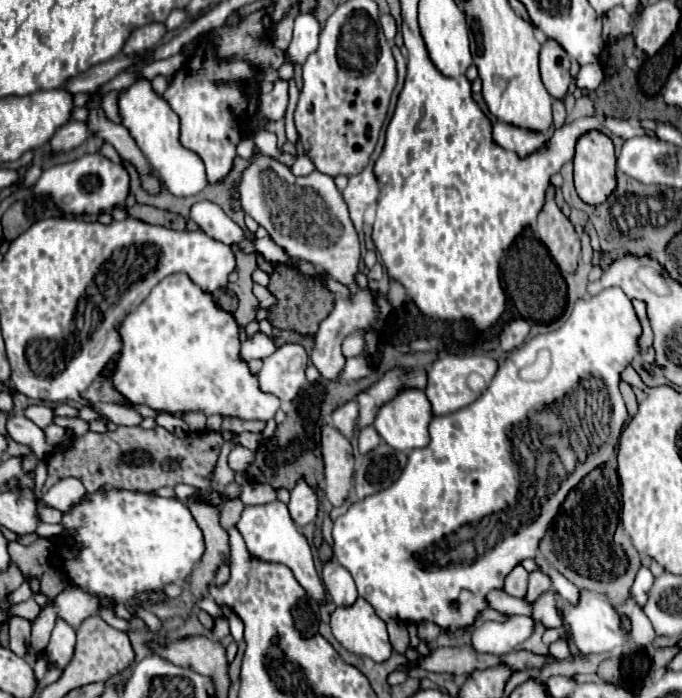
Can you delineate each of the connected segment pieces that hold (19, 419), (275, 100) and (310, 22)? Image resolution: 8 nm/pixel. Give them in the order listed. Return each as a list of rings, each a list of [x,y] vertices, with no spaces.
[[[12,415],[6,421],[6,431],[8,435],[16,441],[16,443],[24,443],[28,447],[32,447],[34,455],[38,459],[46,459],[52,455],[54,447],[46,445],[44,441],[44,431],[40,427],[36,427],[30,419],[26,419],[24,415]]]
[[[276,79],[272,93],[266,95],[266,97],[262,97],[258,101],[258,109],[270,121],[282,119],[284,117],[284,111],[286,111],[286,105],[288,105],[288,83],[284,79]]]
[[[312,13],[298,15],[294,21],[292,43],[286,49],[288,61],[304,63],[304,59],[318,47],[318,33],[320,33],[320,25]]]

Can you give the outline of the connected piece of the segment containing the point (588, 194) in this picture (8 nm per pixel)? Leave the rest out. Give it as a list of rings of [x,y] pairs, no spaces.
[[[590,131],[576,145],[574,155],[574,183],[578,197],[588,205],[604,203],[616,189],[616,155],[614,143],[600,131]]]

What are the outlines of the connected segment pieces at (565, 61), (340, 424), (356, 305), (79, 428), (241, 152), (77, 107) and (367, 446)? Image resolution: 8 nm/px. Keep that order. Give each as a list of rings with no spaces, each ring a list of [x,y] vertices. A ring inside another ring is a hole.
[[[546,39],[540,49],[540,73],[542,73],[542,83],[546,85],[548,93],[552,97],[562,99],[566,95],[566,89],[572,81],[570,75],[570,57],[568,53],[560,47],[558,41]]]
[[[348,401],[344,405],[340,405],[334,413],[332,413],[332,425],[346,437],[350,437],[354,433],[354,425],[356,425],[356,415],[358,415],[358,407],[356,401]]]
[[[358,291],[352,299],[354,301],[344,299],[344,297],[336,297],[332,313],[320,323],[320,329],[316,333],[316,345],[314,345],[314,349],[310,353],[310,359],[312,359],[314,367],[320,371],[320,375],[324,379],[340,379],[342,369],[344,369],[344,361],[346,361],[344,355],[342,355],[342,341],[348,335],[352,335],[352,333],[356,333],[360,329],[358,321],[368,321],[368,325],[378,321],[378,309],[376,309],[376,303],[374,303],[370,293]]]
[[[54,417],[54,423],[56,425],[62,425],[62,427],[72,427],[76,435],[84,435],[88,431],[88,423],[84,423],[80,417],[78,419],[66,419],[66,417]]]
[[[253,135],[245,136],[237,145],[236,153],[238,156],[244,159],[251,159],[254,149],[254,137]]]
[[[76,95],[76,97],[72,97],[72,101],[74,101],[72,119],[76,119],[76,121],[84,121],[84,123],[86,123],[86,119],[88,119],[88,111],[86,111],[86,107],[84,107],[84,95]]]
[[[372,425],[364,427],[358,435],[358,443],[360,443],[360,453],[368,453],[368,451],[372,451],[372,447],[376,447],[380,443],[380,435]]]

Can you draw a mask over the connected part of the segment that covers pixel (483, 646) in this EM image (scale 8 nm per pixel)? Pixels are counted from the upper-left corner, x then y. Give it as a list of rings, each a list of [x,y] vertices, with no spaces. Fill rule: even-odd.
[[[510,617],[506,621],[486,621],[472,633],[472,647],[476,653],[504,655],[514,651],[534,631],[534,621],[526,617]]]

